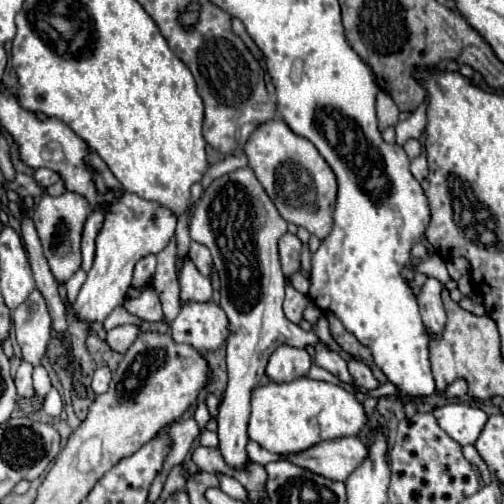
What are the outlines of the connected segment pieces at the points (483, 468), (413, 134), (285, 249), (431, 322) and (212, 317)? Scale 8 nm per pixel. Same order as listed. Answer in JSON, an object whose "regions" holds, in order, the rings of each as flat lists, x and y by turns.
{"regions":[[[464,446,462,452,464,452,464,458,466,458,470,464,474,464,474,466,478,468,482,482,484,482,484,484,490,484,490,482,492,482,492,480,490,480,490,470,488,470,486,462,482,460,482,456,478,454,478,450,476,450,474,446]],[[426,102,420,104,406,120,396,124,396,142,402,146,410,138,420,138,426,128]],[[286,232,280,240,278,240,278,250,280,250,280,264,282,264,282,272,286,276,292,276,296,272,300,272,300,250,302,250,302,242]],[[428,278,418,294,422,322,432,338,436,338,444,330,444,324,446,324,446,312,444,312,442,300,440,300,442,288,444,288,444,284,440,280]],[[190,302,182,306,176,320,170,324,170,336,174,342,196,346,200,352,218,350,230,336,228,316,212,302]]]}

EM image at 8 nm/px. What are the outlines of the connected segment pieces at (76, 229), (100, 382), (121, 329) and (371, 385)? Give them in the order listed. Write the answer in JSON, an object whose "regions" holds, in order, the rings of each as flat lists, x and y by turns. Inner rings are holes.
{"regions":[[[66,192,62,196,44,194,44,198,32,210,32,220,36,224,36,232,40,236,48,266,50,266,54,278,62,284,66,284,70,280,70,276,76,270,80,270,80,264,82,264,82,254,80,254,82,228,84,228,86,218,90,216,90,212,92,212,90,202,82,194,76,194,76,192]],[[100,366,96,368,94,376,92,376,92,392,94,394,102,394,104,390,108,390,108,382,112,378,112,372,108,366]],[[116,326,106,332,106,344,110,346,110,350,124,354,130,348,130,344,138,338,138,334,140,334,138,326]],[[350,360,350,362,348,362,348,370,350,370,350,374,354,376,354,380,356,380,358,386,364,386,366,390,374,390,374,388,380,386,378,380,374,378,372,370,370,370,364,362,360,362,360,360]]]}

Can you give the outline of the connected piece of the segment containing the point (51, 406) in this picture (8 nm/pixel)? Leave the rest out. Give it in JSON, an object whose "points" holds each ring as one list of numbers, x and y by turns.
{"points":[[52,388,52,390,48,392,46,400,44,400,44,412,46,412,46,414,50,414,50,416,60,416,62,406,64,406,64,404,62,404,62,398,60,398,58,390,56,390,56,388]]}

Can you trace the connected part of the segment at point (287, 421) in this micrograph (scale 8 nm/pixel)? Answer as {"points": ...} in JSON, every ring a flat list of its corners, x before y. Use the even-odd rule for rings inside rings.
{"points":[[298,378,288,384,268,382,252,392,252,416,248,424,250,440,274,454,298,454,324,440,342,436,358,436,366,424,364,406,356,400,354,392,342,386]]}

